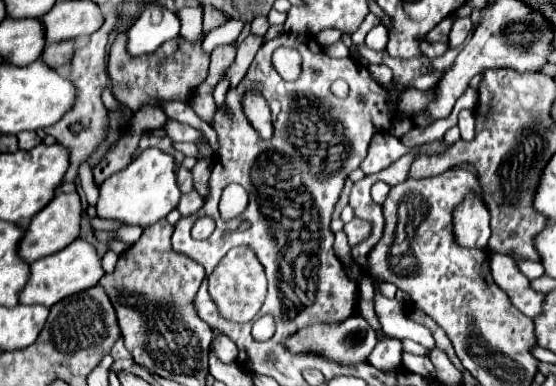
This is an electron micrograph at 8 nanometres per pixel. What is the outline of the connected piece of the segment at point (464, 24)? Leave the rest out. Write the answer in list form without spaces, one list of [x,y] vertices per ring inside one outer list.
[[[459,17],[455,23],[453,23],[453,29],[451,29],[451,41],[449,41],[449,45],[451,47],[461,47],[461,43],[465,41],[465,37],[469,35],[469,29],[471,29],[471,25],[473,25],[473,21],[471,21],[471,17]]]

